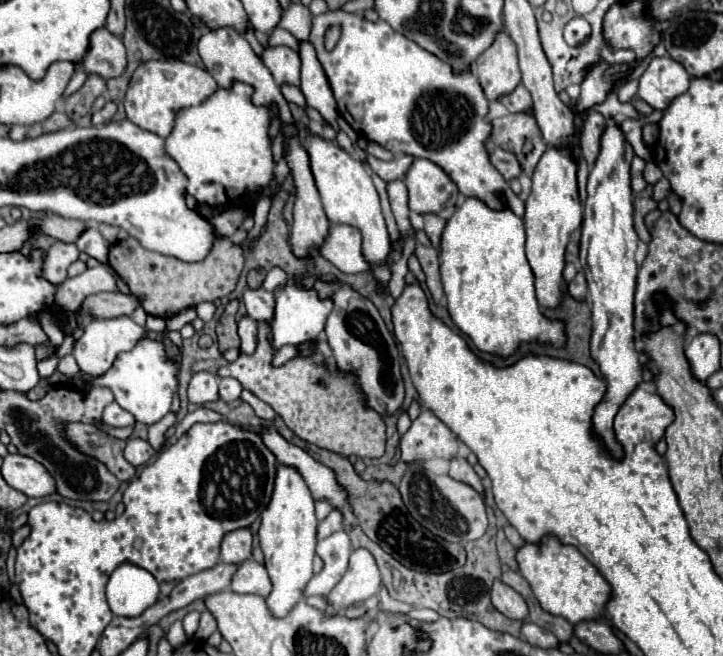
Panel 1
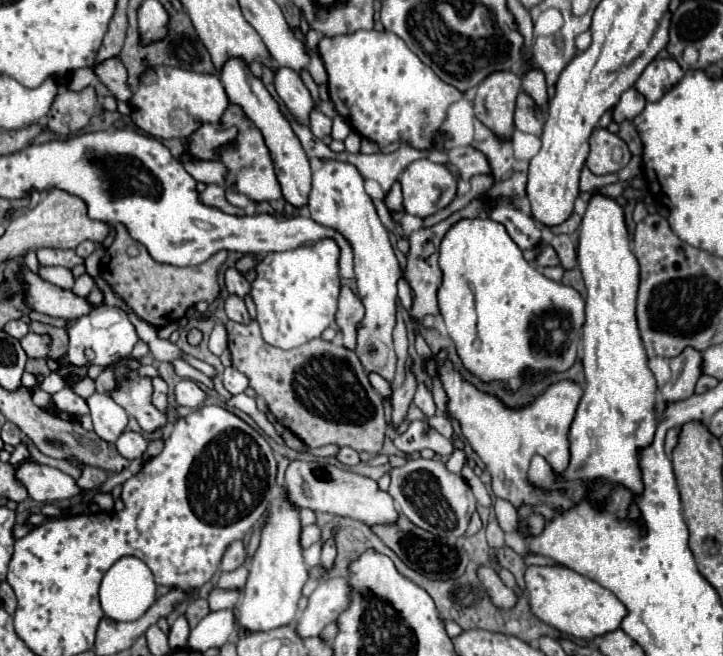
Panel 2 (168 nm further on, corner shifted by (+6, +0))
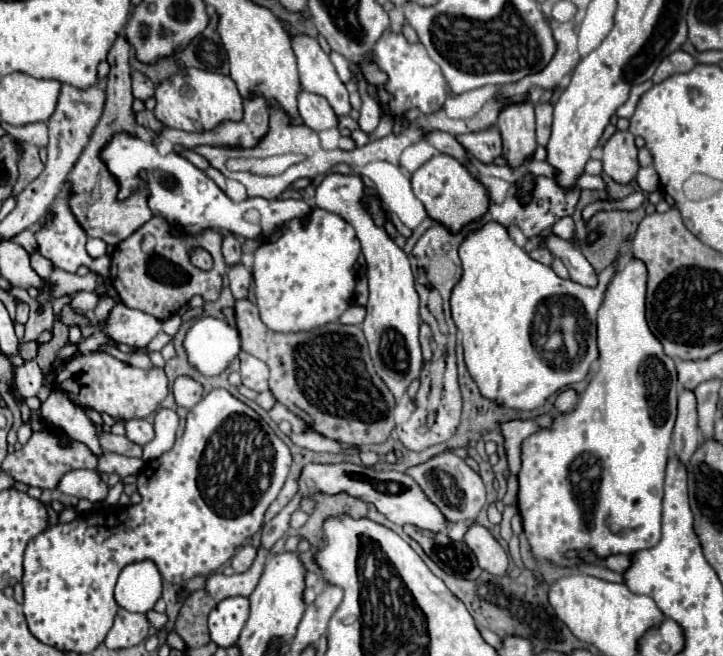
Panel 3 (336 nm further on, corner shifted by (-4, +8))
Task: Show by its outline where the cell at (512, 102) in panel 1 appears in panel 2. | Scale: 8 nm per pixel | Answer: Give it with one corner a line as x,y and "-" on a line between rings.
524,92
518,94
518,106
514,114
514,124
524,134
540,136
544,128
544,112
538,108
538,104

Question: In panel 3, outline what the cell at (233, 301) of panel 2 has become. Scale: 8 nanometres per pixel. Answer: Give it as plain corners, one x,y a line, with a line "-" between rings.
240,264
228,270
228,278
230,278
230,290
232,296
236,300
240,298
248,298
248,288
250,288
250,272

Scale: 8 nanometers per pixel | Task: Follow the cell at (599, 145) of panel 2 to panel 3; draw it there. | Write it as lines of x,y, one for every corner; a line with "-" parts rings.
618,130
604,144
604,174
616,182
630,182
638,172
638,148
634,144
634,134
630,130

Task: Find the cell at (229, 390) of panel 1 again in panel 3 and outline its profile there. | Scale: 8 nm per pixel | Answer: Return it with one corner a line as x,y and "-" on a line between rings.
240,352
240,376
242,376
242,384
256,390
256,392
264,392
268,390
268,366
246,354
246,352

